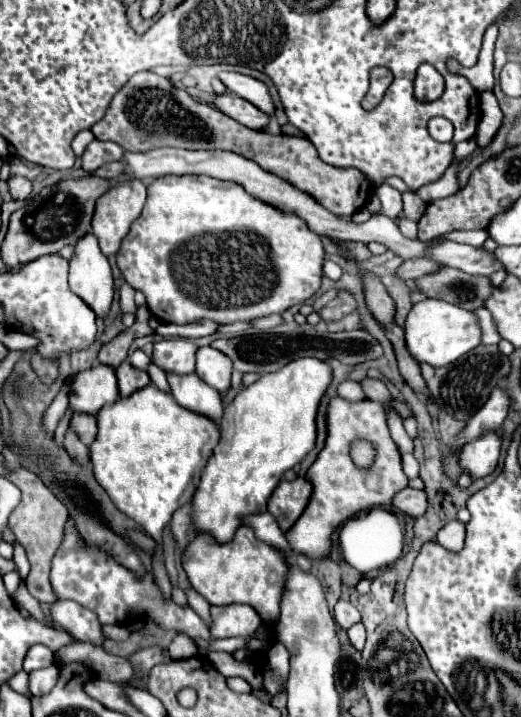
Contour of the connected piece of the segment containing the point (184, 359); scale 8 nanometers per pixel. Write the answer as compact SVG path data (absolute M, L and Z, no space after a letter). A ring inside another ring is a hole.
M164 339L154 343L152 361L166 373L188 375L194 373L196 345L186 339Z

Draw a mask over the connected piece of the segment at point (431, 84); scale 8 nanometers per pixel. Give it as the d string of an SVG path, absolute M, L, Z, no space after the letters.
M428 63L418 67L414 81L414 95L422 101L434 101L444 91L444 77Z

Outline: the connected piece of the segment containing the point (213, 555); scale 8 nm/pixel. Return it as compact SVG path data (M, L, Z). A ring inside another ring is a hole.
M242 525L238 527L236 535L232 541L228 543L218 543L210 533L198 533L194 537L194 541L186 547L184 555L182 555L182 563L184 563L184 569L188 573L188 579L190 579L190 585L210 603L210 605L232 605L232 603L246 603L250 607L256 609L256 613L262 617L262 621L274 625L278 621L278 615L280 615L280 595L282 595L282 589L284 589L284 581L286 581L286 561L278 555L276 549L268 547L266 543L258 541L252 533L250 527ZM272 575L278 575L278 583L272 583L270 577Z

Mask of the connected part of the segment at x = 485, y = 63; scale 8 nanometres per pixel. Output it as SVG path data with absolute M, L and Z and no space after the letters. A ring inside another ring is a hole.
M496 23L489 26L484 34L480 57L478 63L470 69L463 68L455 59L448 59L447 68L451 73L464 75L470 85L478 91L492 91L494 87L494 49L498 36L498 27Z

